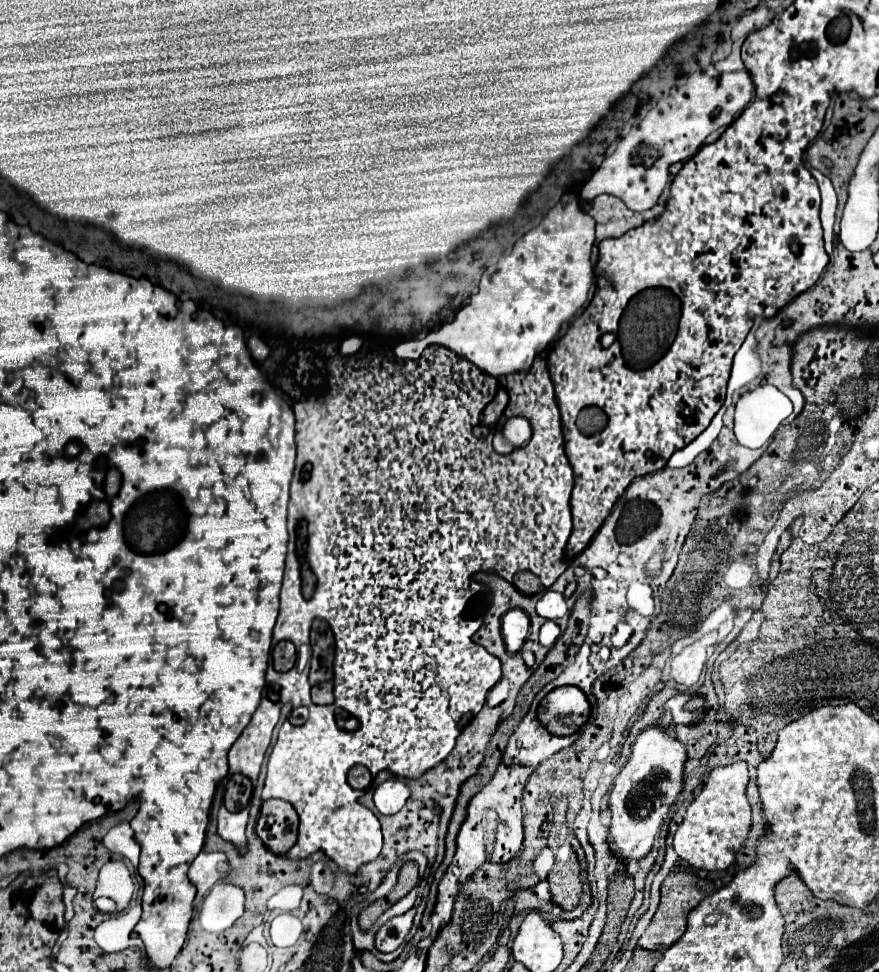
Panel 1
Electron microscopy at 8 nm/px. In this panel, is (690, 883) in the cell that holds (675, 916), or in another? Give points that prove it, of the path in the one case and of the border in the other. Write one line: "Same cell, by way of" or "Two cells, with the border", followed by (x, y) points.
Same cell, by way of (679, 899)

